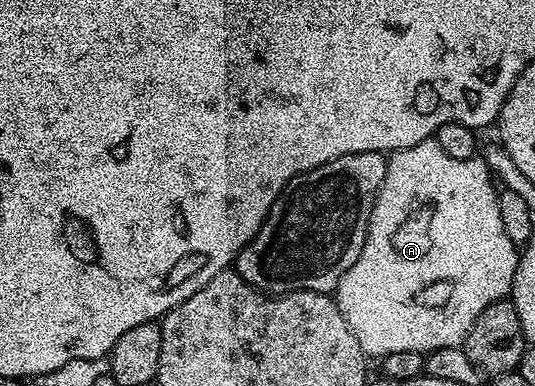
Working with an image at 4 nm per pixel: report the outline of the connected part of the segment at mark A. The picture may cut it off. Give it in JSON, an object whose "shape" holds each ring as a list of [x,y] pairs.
{"shape":[[[436,140],[420,142],[411,148],[394,150],[388,155],[385,163],[385,179],[377,190],[377,199],[369,217],[369,227],[365,233],[365,243],[359,252],[359,260],[355,260],[355,264],[351,264],[347,272],[343,272],[335,291],[339,312],[343,312],[343,320],[347,320],[347,328],[355,332],[355,340],[359,340],[359,348],[363,348],[367,356],[373,354],[384,356],[412,350],[428,352],[444,346],[461,346],[465,337],[471,332],[477,317],[493,302],[504,299],[512,291],[519,250],[503,230],[503,219],[499,216],[497,203],[498,193],[495,179],[489,173],[489,165],[486,164],[484,157],[474,156],[467,160],[455,160],[455,156],[447,156],[447,152],[439,148]]]}

